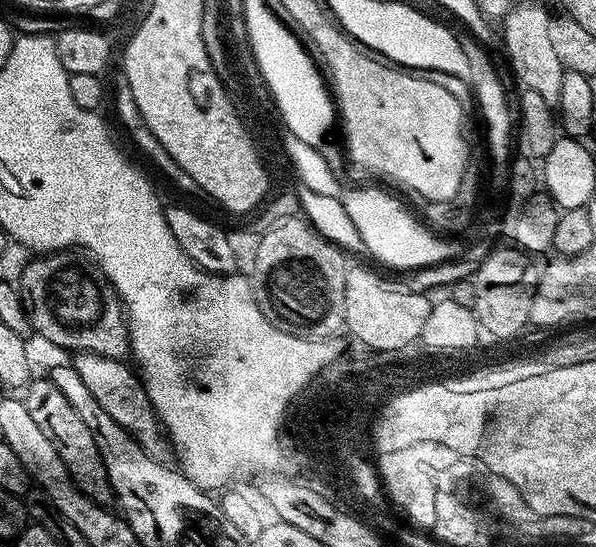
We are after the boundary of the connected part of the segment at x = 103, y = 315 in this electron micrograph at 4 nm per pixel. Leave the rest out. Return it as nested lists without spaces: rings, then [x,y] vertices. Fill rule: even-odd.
[[[64,250],[36,255],[17,279],[19,296],[31,320],[34,335],[68,348],[71,354],[92,352],[123,360],[129,352],[127,318],[123,302],[102,268],[82,250]]]

